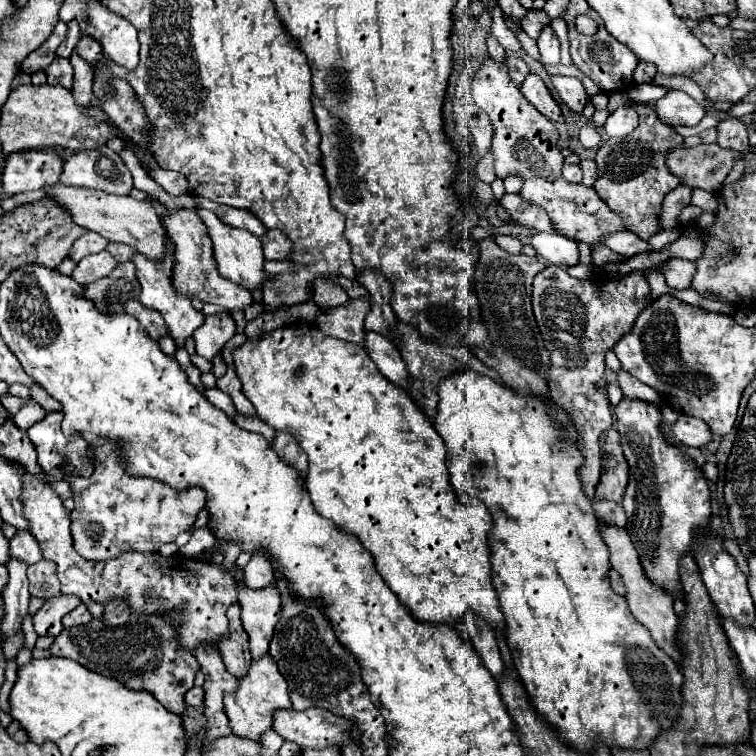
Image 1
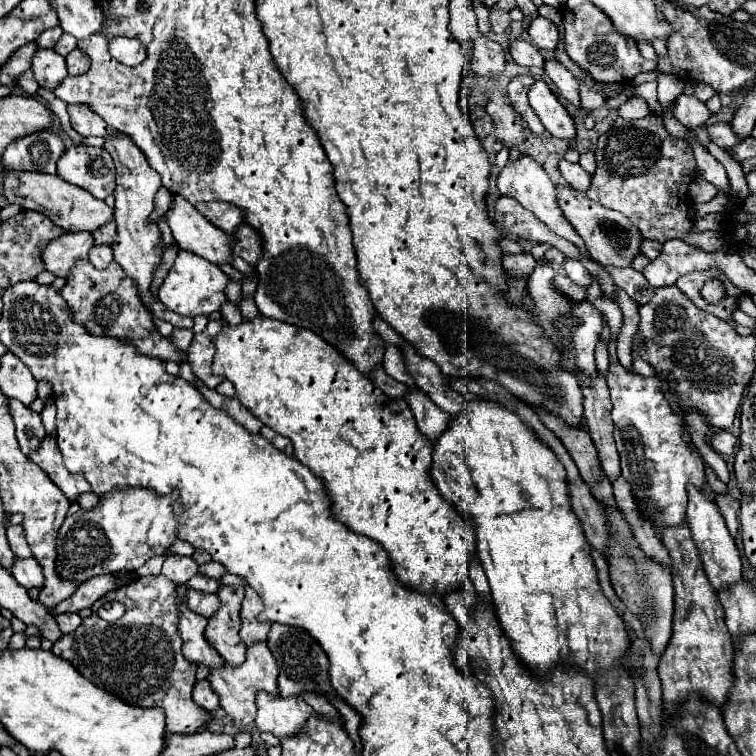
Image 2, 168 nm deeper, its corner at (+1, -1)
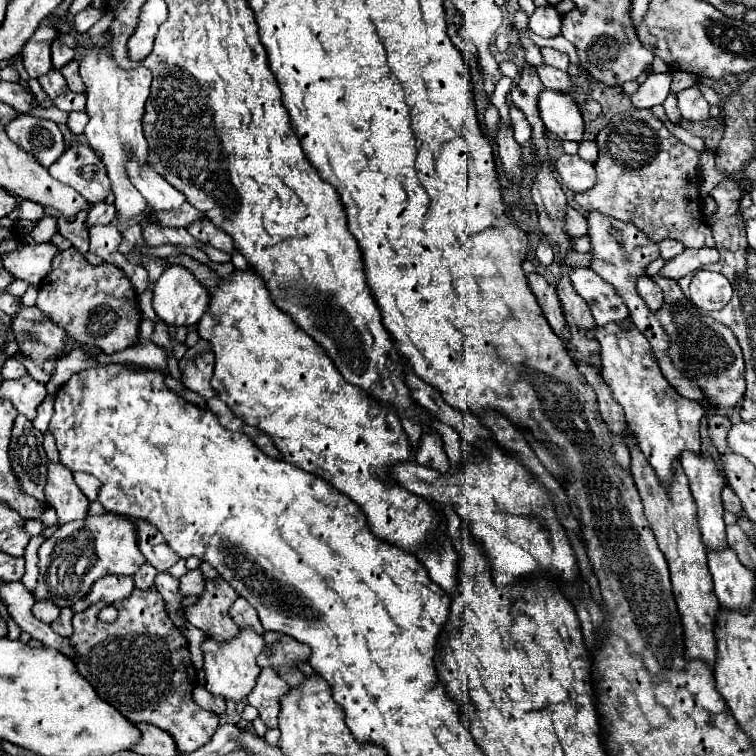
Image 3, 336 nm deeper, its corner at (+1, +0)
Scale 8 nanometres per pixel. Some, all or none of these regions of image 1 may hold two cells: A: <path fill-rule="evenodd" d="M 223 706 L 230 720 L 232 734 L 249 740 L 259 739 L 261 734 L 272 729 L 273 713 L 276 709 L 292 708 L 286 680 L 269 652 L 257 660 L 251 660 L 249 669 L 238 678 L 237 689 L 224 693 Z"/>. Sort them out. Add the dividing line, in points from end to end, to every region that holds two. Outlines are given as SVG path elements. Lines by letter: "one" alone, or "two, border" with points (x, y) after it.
A: one

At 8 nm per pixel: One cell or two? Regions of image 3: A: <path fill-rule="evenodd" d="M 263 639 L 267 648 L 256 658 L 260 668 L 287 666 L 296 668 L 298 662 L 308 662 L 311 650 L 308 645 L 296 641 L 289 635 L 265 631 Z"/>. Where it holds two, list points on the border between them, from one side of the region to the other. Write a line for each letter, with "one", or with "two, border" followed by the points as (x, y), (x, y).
A: one

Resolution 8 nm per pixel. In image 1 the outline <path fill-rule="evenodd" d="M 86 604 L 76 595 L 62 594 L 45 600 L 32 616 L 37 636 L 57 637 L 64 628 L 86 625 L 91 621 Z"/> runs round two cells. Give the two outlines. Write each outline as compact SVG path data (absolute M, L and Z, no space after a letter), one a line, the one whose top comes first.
M62 594L45 600L41 609L32 616L33 626L37 636L57 637L64 629L62 619L82 603L76 595Z
M80 603L75 609L72 609L70 613L64 615L62 619L62 626L64 628L72 628L76 625L86 625L91 621L91 613L89 613L86 604Z

